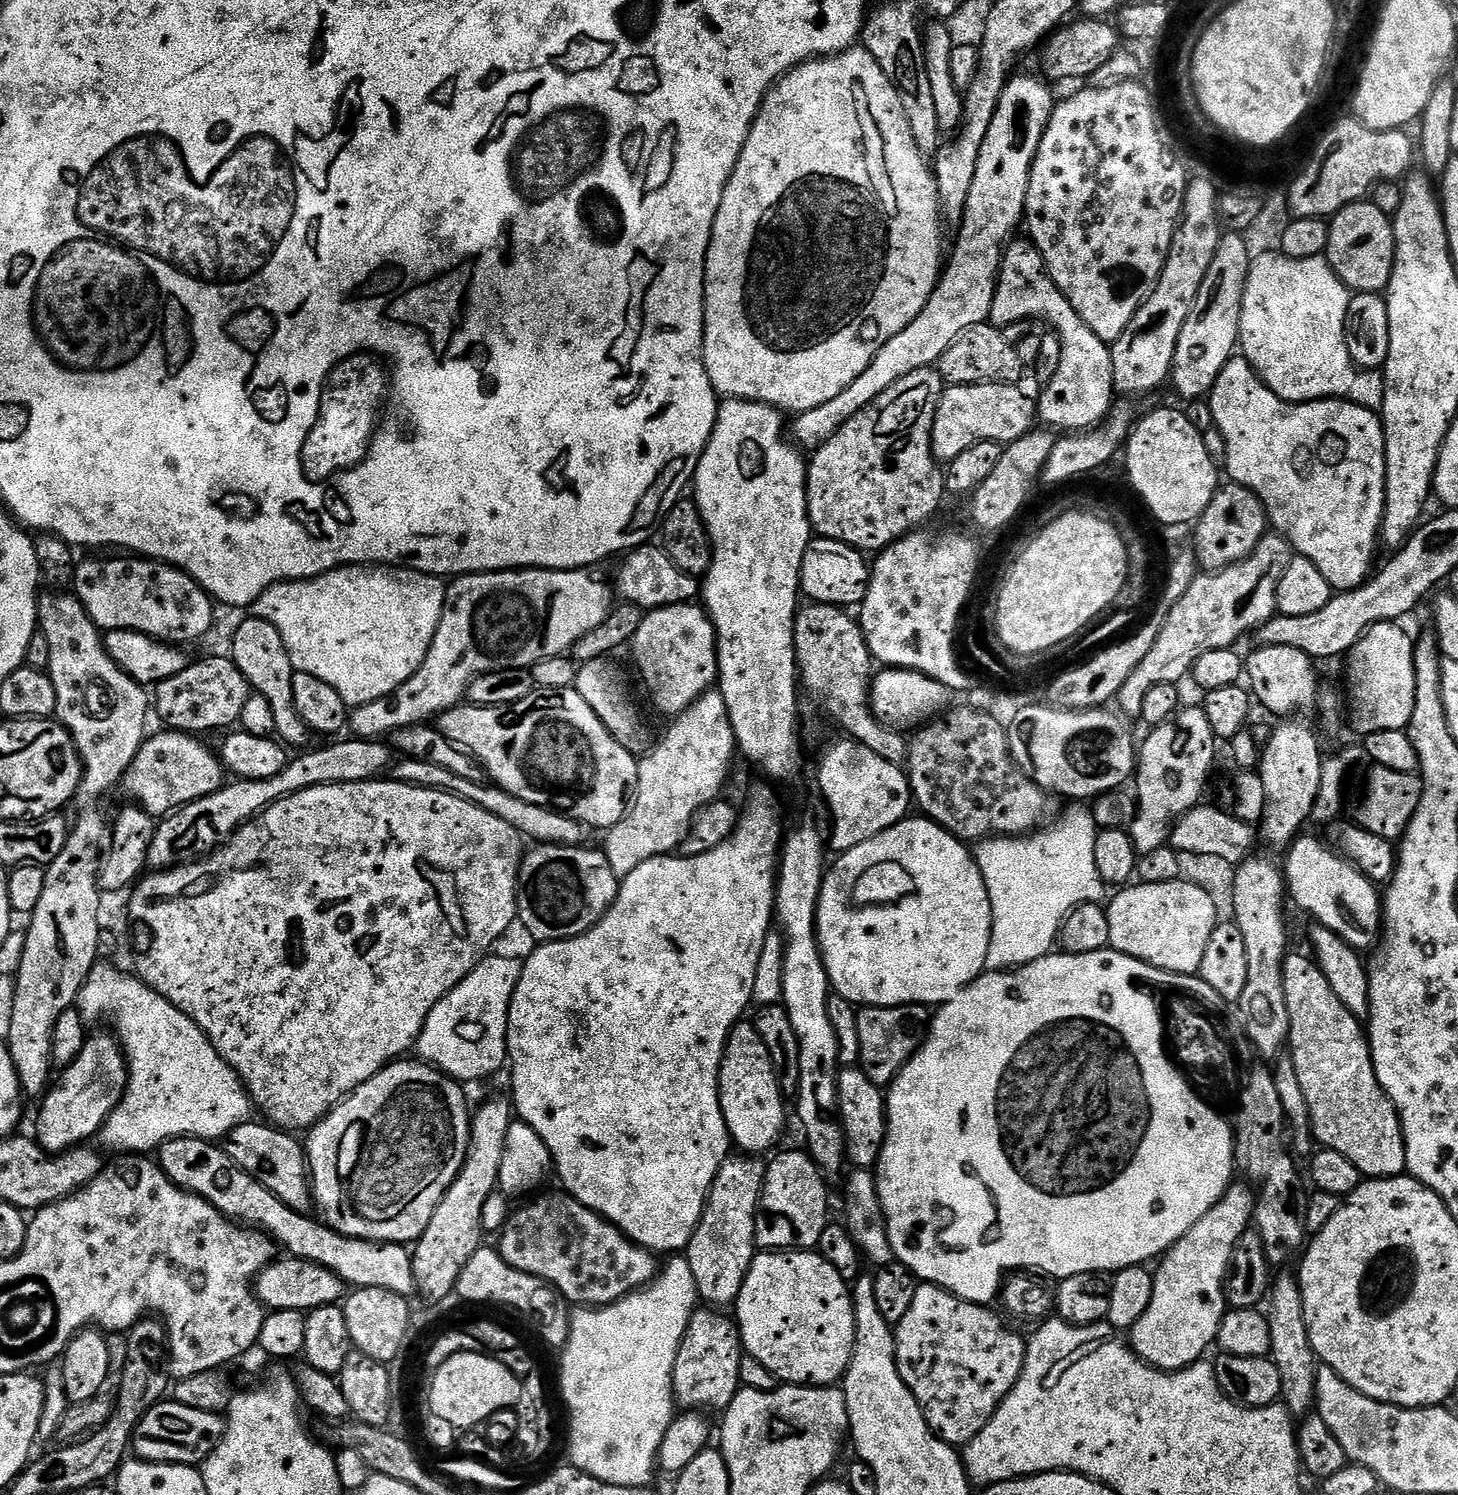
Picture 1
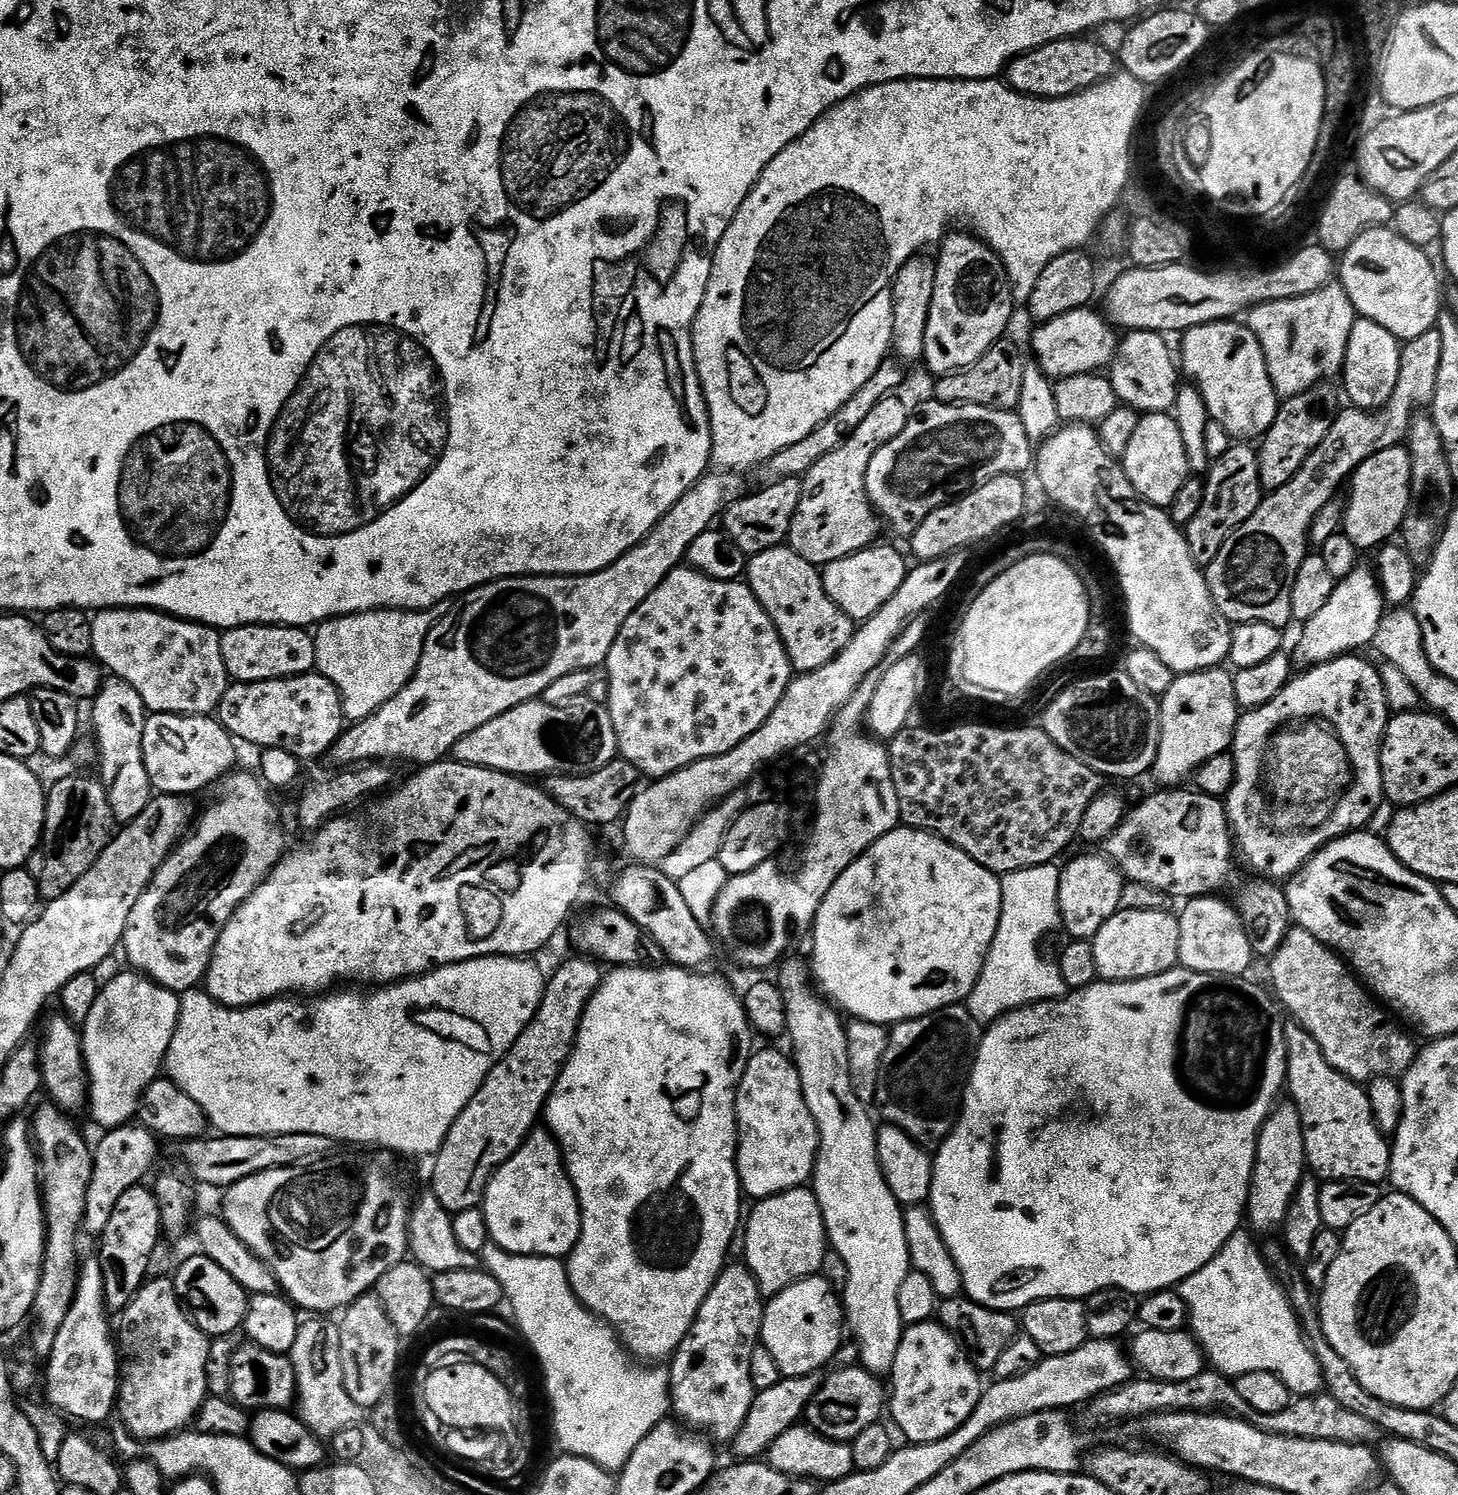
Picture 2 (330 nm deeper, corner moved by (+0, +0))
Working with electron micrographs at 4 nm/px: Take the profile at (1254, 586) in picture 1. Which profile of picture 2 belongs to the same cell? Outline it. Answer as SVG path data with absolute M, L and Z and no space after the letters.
M1433 330L1420 335L1413 340L1403 341L1400 350L1400 369L1398 370L1398 386L1394 386L1394 394L1390 394L1390 402L1379 410L1365 410L1355 406L1345 407L1336 415L1334 426L1322 438L1318 450L1314 450L1302 462L1298 474L1286 482L1278 490L1267 493L1264 501L1226 538L1222 550L1218 550L1218 558L1206 565L1208 589L1218 606L1218 610L1233 625L1249 624L1250 622L1266 622L1266 626L1274 626L1281 630L1287 629L1287 624L1293 623L1290 610L1290 590L1294 590L1294 578L1298 578L1298 566L1302 566L1304 557L1309 555L1309 532L1314 518L1318 518L1318 510L1322 506L1333 503L1337 499L1336 491L1345 487L1351 477L1366 458L1378 454L1387 448L1403 445L1412 429L1412 419L1431 405L1434 390L1438 386L1438 366L1442 362L1442 334Z

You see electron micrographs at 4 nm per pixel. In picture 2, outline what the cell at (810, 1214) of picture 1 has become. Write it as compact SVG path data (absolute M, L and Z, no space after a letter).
M808 1186L757 1199L748 1224L743 1225L742 1240L743 1236L743 1263L754 1274L760 1295L765 1298L778 1295L807 1276L817 1275L824 1253L830 1248L818 1198Z

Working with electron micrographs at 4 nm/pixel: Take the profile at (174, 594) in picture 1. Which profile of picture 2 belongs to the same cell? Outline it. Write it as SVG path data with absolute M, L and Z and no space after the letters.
M105 608L97 611L92 616L91 655L107 671L109 668L112 671L109 673L115 679L130 682L130 686L134 686L134 690L138 690L138 695L142 698L144 707L149 713L165 712L166 714L178 714L179 716L212 716L219 709L222 694L226 694L230 683L230 677L226 670L226 662L222 662L222 642L220 638L221 633L208 624L197 624L195 620L181 620L179 616L169 616L166 612L155 612L153 608Z

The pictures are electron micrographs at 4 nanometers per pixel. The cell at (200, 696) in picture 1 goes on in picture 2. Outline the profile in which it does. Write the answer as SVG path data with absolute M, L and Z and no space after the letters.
M315 670L306 676L287 676L285 680L229 683L226 694L222 694L218 719L237 741L245 740L256 750L286 750L301 762L327 757L346 727L342 702L334 682Z

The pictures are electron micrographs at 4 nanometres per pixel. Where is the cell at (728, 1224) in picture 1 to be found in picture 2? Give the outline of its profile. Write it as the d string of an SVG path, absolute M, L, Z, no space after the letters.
M743 1262L729 1263L718 1274L712 1289L706 1294L686 1338L676 1348L670 1360L670 1383L672 1385L671 1411L679 1423L695 1430L713 1441L735 1440L746 1414L756 1397L756 1387L750 1378L750 1354L761 1343L760 1331L764 1321L765 1297L760 1295L760 1287Z

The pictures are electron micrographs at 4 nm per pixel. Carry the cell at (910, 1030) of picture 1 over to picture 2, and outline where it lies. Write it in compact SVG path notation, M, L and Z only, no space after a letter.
M952 1004L941 1012L931 1012L929 1016L904 1020L900 1024L891 1025L888 1033L886 1056L882 1058L882 1066L878 1074L878 1090L875 1103L880 1104L880 1112L887 1123L900 1128L920 1147L935 1150L943 1144L945 1138L953 1130L958 1119L955 1111L962 1096L962 1086L968 1083L968 1075L976 1061L980 1049L982 1026L968 1013L967 1007Z

